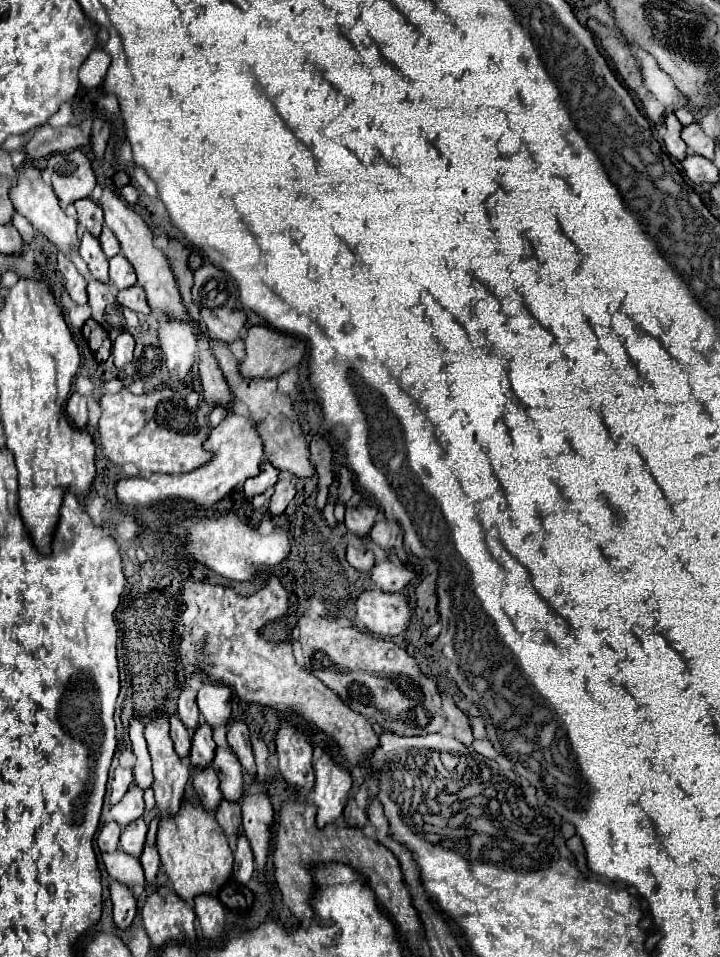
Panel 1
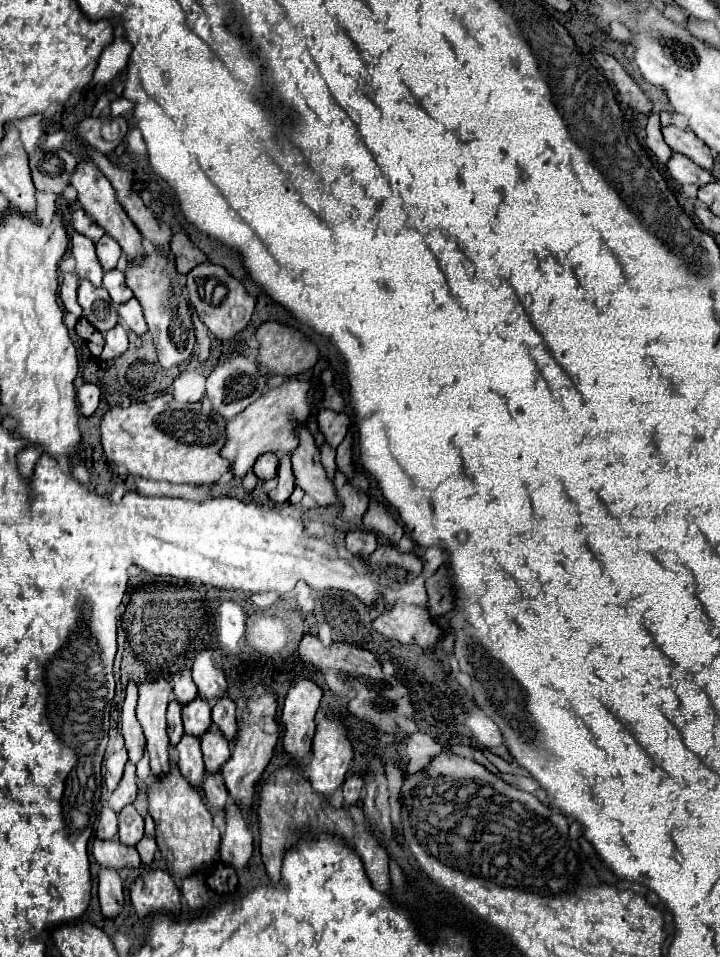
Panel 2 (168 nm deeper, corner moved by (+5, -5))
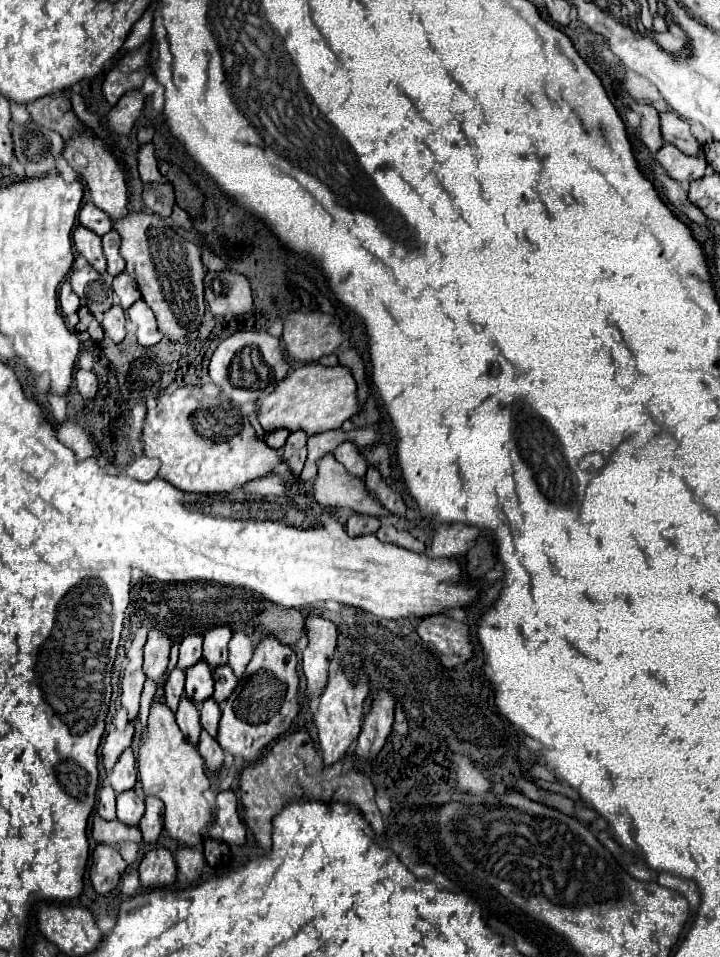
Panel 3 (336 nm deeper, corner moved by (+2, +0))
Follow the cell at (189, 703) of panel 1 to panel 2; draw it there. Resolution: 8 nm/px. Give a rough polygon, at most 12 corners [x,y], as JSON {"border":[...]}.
{"border":[[191,669],[173,677],[173,693],[181,705],[197,697]]}

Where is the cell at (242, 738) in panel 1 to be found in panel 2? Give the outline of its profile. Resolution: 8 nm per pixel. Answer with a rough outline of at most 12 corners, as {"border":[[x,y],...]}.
{"border":[[227,695],[213,705],[213,723],[233,741],[237,735],[235,703]]}

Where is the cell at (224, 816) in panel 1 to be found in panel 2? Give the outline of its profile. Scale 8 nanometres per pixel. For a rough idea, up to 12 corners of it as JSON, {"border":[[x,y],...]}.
{"border":[[205,773],[201,789],[215,807],[225,807],[227,789],[221,773]]}

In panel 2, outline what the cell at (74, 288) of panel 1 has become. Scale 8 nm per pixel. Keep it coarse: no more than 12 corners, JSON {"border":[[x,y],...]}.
{"border":[[63,273],[59,299],[63,309],[81,317],[77,303],[77,279]]}

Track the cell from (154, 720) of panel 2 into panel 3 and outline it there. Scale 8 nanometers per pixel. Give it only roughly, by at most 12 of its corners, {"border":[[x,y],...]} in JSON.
{"border":[[160,630],[148,632],[144,674],[164,696],[170,640]]}

